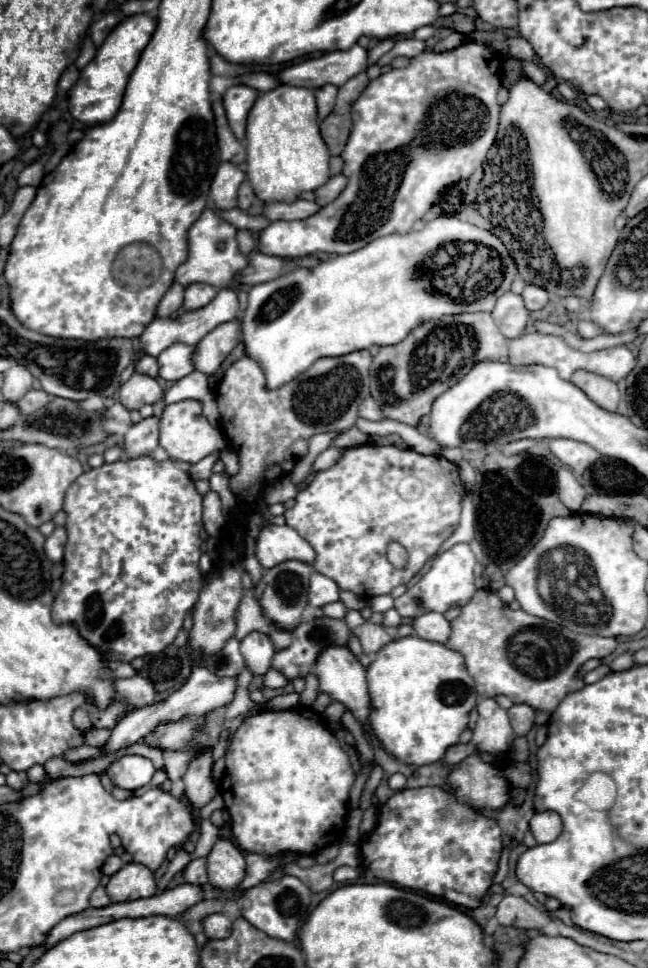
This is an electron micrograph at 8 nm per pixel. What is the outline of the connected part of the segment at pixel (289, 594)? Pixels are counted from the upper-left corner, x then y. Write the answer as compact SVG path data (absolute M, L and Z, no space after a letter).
M289 560L285 564L279 564L277 568L271 568L265 572L265 576L259 580L255 588L255 598L261 606L263 616L281 630L295 630L301 622L301 614L307 608L307 590L309 590L309 576L313 574L313 568L307 564L301 564L297 560Z

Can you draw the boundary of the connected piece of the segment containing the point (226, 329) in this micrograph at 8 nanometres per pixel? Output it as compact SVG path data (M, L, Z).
M225 322L217 326L213 332L209 332L197 346L191 356L195 370L211 376L219 370L221 362L227 358L227 354L239 344L241 340L241 322Z

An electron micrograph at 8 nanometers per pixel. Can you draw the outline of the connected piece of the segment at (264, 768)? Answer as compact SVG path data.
M293 708L283 712L261 710L259 714L247 716L231 738L225 764L227 768L219 784L219 792L223 796L225 810L231 816L233 838L243 852L255 852L261 856L287 852L313 856L327 844L335 844L343 838L347 800L355 782L355 772L347 750L341 748L321 714L309 708Z

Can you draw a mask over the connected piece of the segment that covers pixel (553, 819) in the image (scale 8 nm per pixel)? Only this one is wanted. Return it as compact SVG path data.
M537 812L529 822L529 830L533 832L537 844L553 842L561 834L561 818L557 812Z

